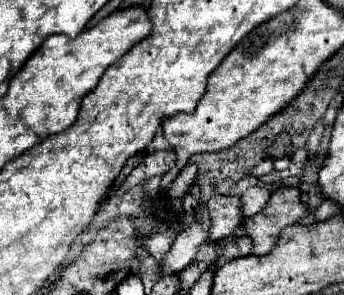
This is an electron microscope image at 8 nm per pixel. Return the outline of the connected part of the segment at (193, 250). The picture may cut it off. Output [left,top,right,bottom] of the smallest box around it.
[161,219,205,275]

